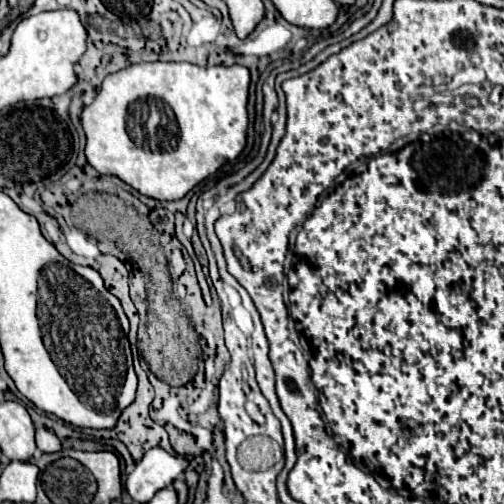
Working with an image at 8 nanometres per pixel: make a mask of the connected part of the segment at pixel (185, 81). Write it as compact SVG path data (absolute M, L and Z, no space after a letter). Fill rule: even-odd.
M155 61L155 63L135 63L129 65L117 73L111 73L105 77L103 87L99 91L99 95L95 97L95 101L91 105L87 105L83 109L81 115L81 125L83 131L87 135L87 145L85 145L85 157L87 163L97 169L103 175L117 175L119 179L123 179L125 183L129 183L133 189L137 189L141 195L153 197L157 201L177 201L183 199L197 183L201 183L205 177L213 175L223 163L233 161L245 147L245 131L247 131L247 87L249 87L249 71L241 65L207 65L207 67L199 67L193 63L163 63L163 61Z

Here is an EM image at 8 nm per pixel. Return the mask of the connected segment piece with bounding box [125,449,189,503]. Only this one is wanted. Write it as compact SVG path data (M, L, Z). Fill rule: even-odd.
M149 449L135 471L127 475L125 487L133 501L149 503L157 491L169 487L187 467L185 457L169 455L165 449Z

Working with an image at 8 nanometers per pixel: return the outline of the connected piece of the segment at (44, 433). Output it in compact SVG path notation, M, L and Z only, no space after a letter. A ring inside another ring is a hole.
M45 427L35 431L35 439L37 439L37 447L39 447L43 453L57 453L57 451L61 451L61 441L59 441L59 437L57 437L53 431L45 429Z

